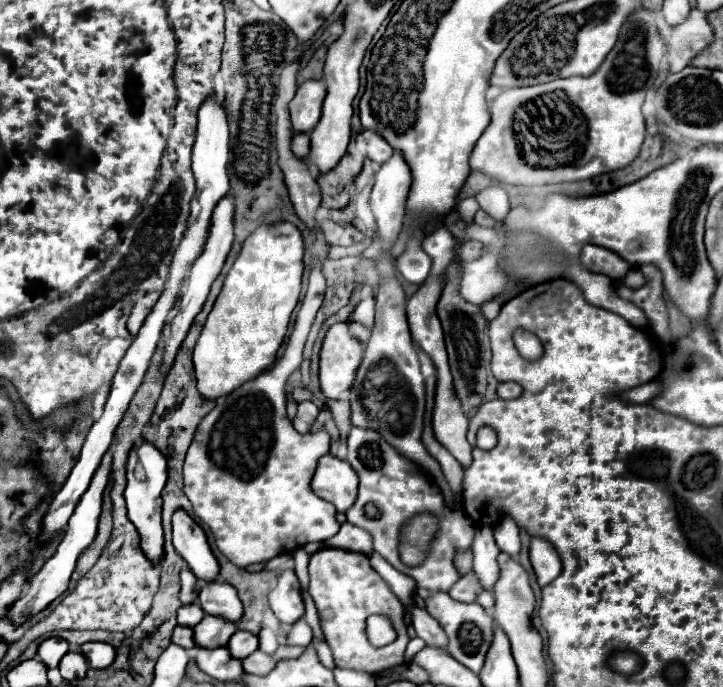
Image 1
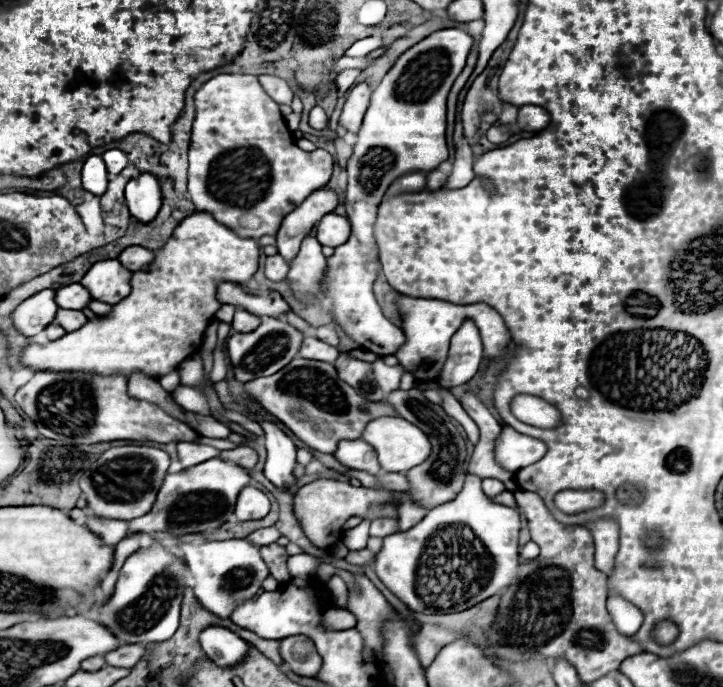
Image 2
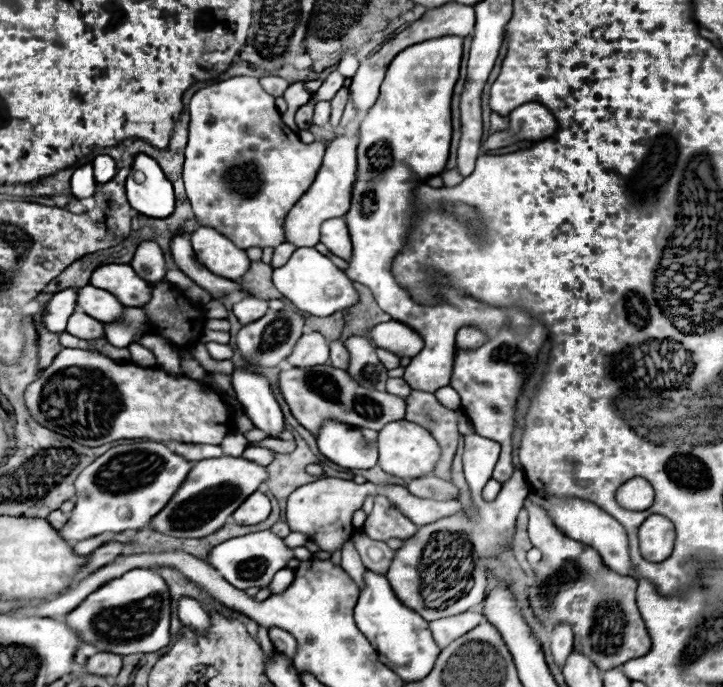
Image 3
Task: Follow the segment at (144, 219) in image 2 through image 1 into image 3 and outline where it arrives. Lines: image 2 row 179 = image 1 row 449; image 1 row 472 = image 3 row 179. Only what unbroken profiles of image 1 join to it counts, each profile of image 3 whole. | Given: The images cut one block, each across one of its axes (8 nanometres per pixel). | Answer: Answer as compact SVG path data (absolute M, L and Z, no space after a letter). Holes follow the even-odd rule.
M136 154L126 180L126 196L134 210L150 218L166 218L174 210L172 184L158 162L146 154Z

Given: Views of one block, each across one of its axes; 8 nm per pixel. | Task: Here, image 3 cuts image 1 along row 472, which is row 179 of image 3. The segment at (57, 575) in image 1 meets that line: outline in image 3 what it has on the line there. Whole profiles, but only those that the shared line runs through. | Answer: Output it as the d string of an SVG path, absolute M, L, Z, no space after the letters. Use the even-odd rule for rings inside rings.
M96 156L92 160L92 168L94 168L94 178L98 184L112 180L112 176L116 174L116 164L110 156Z

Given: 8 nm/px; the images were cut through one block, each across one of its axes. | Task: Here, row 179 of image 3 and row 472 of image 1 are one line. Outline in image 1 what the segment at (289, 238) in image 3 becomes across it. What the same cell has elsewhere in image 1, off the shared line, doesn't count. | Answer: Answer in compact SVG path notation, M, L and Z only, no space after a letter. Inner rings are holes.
M326 454L322 460L318 460L312 490L322 500L332 502L338 512L346 512L358 496L358 474L348 462Z

